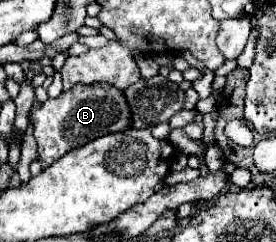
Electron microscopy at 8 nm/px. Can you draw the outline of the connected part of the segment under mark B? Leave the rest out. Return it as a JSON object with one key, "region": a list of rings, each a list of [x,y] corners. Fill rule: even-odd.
{"region":[[[107,83],[93,85],[75,85],[69,91],[61,93],[55,99],[47,99],[39,109],[31,111],[33,119],[33,135],[39,145],[39,159],[45,165],[51,165],[55,159],[65,155],[67,151],[81,147],[101,135],[125,131],[131,127],[131,109],[123,95],[123,91],[109,87]]]}

